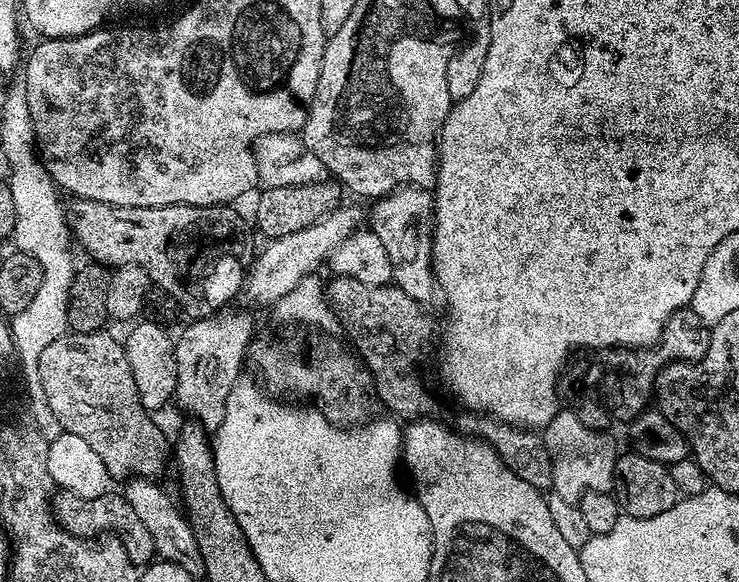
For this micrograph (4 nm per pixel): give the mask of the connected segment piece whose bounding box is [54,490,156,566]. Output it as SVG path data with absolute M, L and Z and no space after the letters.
M60 490L54 496L54 512L57 517L62 518L63 527L67 528L73 536L96 538L101 534L115 534L124 543L128 560L132 564L147 566L153 563L156 556L154 538L150 538L150 530L146 530L146 525L139 520L138 514L134 514L134 509L131 508L130 502L126 502L124 495L109 494L87 500L72 492Z

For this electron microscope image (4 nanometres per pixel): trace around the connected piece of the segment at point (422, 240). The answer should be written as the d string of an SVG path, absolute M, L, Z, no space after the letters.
M406 184L395 188L393 192L387 192L385 196L379 197L379 199L377 199L373 204L376 205L374 205L372 208L372 224L370 224L370 230L374 234L378 234L378 242L382 242L382 246L386 246L386 254L390 258L393 269L395 269L395 271L398 273L394 280L395 287L402 289L402 291L404 291L404 293L407 294L407 296L410 298L414 298L415 300L421 302L428 302L428 299L430 299L434 294L437 295L438 292L438 285L432 271L432 225L434 223L433 193L429 191L428 188L418 188L414 184Z

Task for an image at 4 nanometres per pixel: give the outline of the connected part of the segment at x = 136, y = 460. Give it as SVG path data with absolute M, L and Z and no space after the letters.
M108 330L59 336L42 350L42 358L38 358L38 378L42 378L42 390L52 411L52 419L61 423L63 431L78 434L78 438L89 444L90 450L102 458L102 466L106 466L109 477L159 477L164 468L164 432L151 420L150 412L139 401L130 363L119 339L116 341Z

